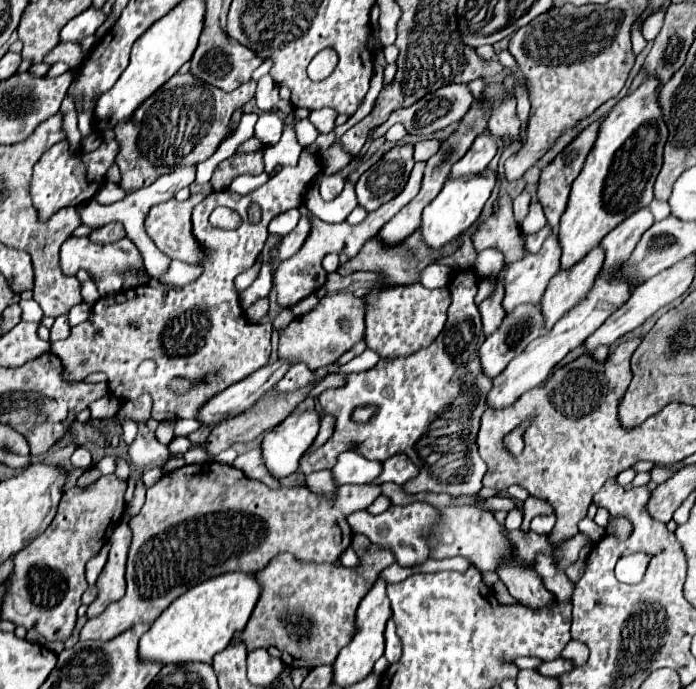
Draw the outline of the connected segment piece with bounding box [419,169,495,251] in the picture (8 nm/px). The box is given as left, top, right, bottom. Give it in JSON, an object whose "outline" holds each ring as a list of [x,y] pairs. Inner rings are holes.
{"outline":[[[489,169],[483,171],[481,175],[469,175],[465,179],[445,183],[441,193],[423,209],[421,225],[419,225],[423,243],[435,251],[435,249],[441,249],[443,245],[447,245],[449,241],[457,239],[463,233],[463,229],[469,229],[477,221],[493,187],[495,187],[495,173],[491,173]]]}

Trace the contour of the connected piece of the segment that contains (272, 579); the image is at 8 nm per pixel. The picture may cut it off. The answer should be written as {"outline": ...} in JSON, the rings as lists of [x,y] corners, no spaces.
{"outline":[[[381,547],[357,551],[357,555],[361,559],[359,569],[343,565],[305,565],[289,553],[271,559],[265,569],[255,573],[255,579],[261,585],[261,595],[249,623],[237,633],[239,639],[247,643],[247,649],[267,649],[269,645],[275,645],[287,667],[313,669],[317,665],[333,663],[341,647],[353,637],[357,605],[377,575],[395,561],[393,555],[381,551]]]}

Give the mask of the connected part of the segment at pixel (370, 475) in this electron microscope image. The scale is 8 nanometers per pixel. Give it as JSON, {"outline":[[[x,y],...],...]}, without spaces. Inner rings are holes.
{"outline":[[[351,445],[343,453],[339,453],[337,463],[331,467],[335,483],[353,483],[353,485],[369,485],[383,471],[381,461],[371,461],[359,453],[357,445]]]}

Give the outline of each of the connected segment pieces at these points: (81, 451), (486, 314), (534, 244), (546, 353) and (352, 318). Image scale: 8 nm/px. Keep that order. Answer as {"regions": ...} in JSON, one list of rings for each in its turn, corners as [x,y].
{"regions":[[[[77,447],[75,453],[71,455],[71,465],[73,467],[81,467],[81,469],[87,469],[91,467],[91,453],[85,449],[85,447]]],[[[497,281],[495,293],[493,293],[491,297],[487,297],[487,299],[479,305],[485,337],[489,337],[493,331],[497,331],[497,327],[501,325],[501,321],[503,321],[503,317],[505,317],[505,311],[503,311],[503,307],[501,307],[501,299],[503,299],[503,287],[501,287],[501,281]]],[[[547,225],[547,227],[543,227],[539,233],[529,235],[529,237],[527,237],[527,249],[529,249],[529,253],[537,253],[537,251],[541,249],[541,245],[545,243],[545,239],[547,239],[551,233],[553,233],[553,229]]],[[[613,273],[609,275],[599,275],[595,279],[593,289],[589,291],[589,295],[585,297],[585,301],[581,301],[573,311],[569,311],[569,315],[563,315],[563,319],[559,319],[553,327],[553,331],[549,331],[547,335],[541,335],[537,339],[533,339],[525,351],[521,355],[517,355],[501,375],[497,375],[493,379],[493,387],[487,395],[487,409],[497,411],[497,409],[505,409],[511,407],[523,393],[527,393],[533,387],[539,387],[547,381],[551,369],[575,347],[579,347],[621,303],[625,303],[625,299],[629,299],[629,287],[625,283],[609,283],[609,279],[613,277]]],[[[341,291],[325,295],[313,311],[295,317],[285,329],[279,331],[279,357],[295,363],[305,363],[309,369],[335,363],[343,353],[347,353],[363,339],[363,315],[365,307],[361,307],[361,299],[353,293]]]]}

